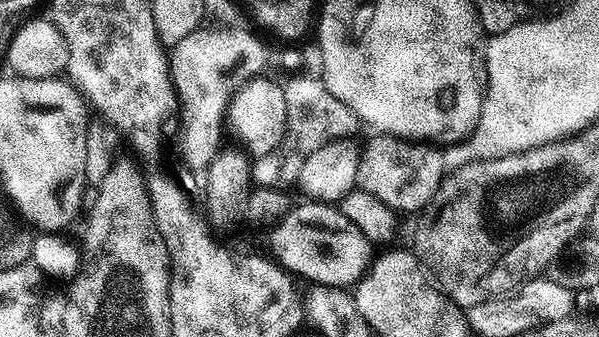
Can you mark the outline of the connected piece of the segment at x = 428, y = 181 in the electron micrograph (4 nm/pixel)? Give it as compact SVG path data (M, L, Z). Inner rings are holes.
M373 135L373 140L368 140L360 148L360 161L356 174L356 188L366 194L374 194L374 198L382 198L391 208L399 213L419 213L434 198L440 183L444 181L445 171L442 166L441 149L428 142L404 140L400 136Z

